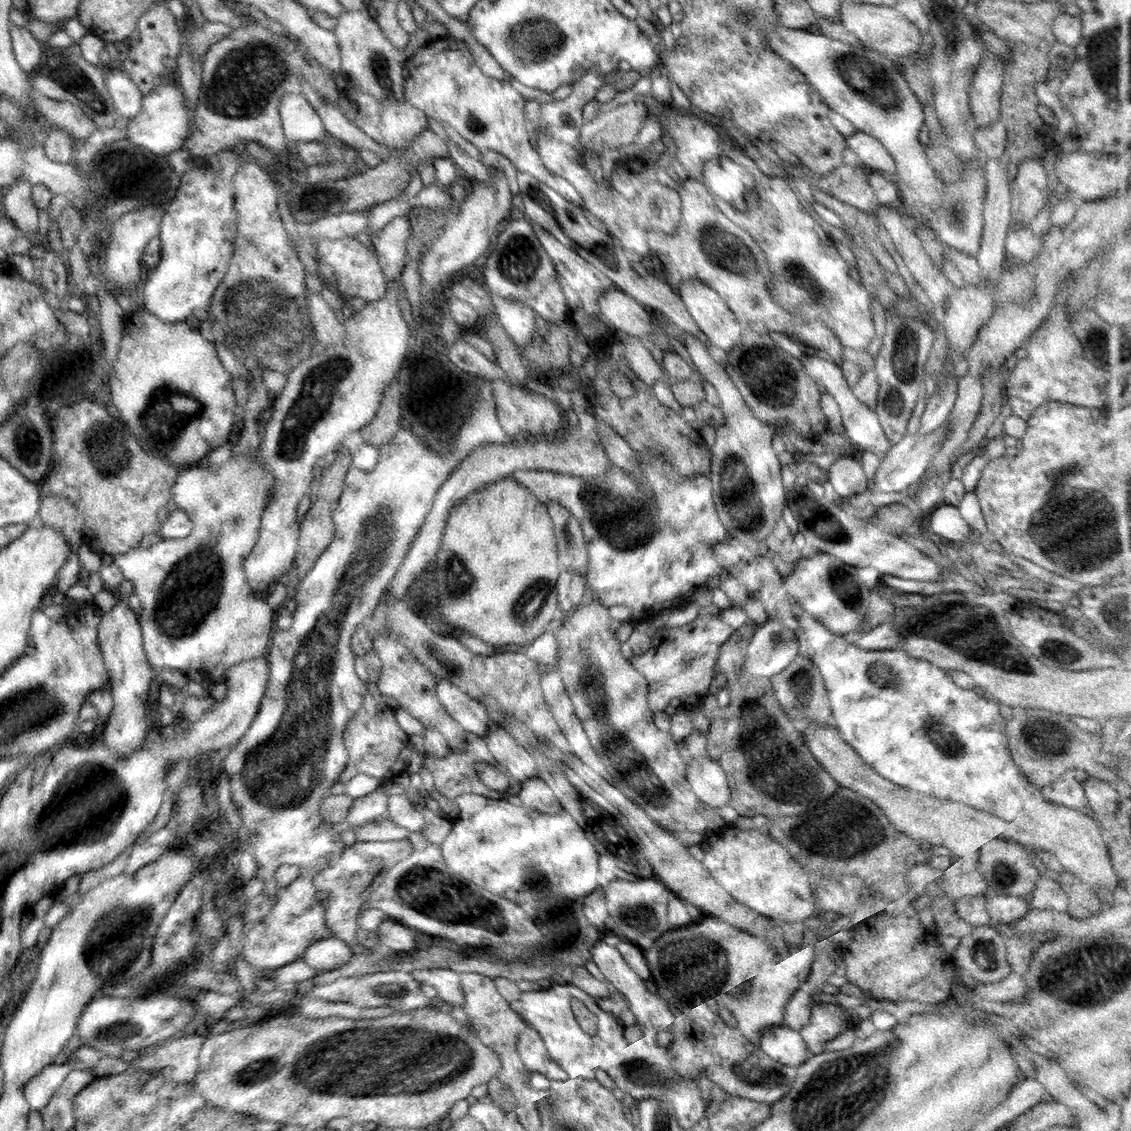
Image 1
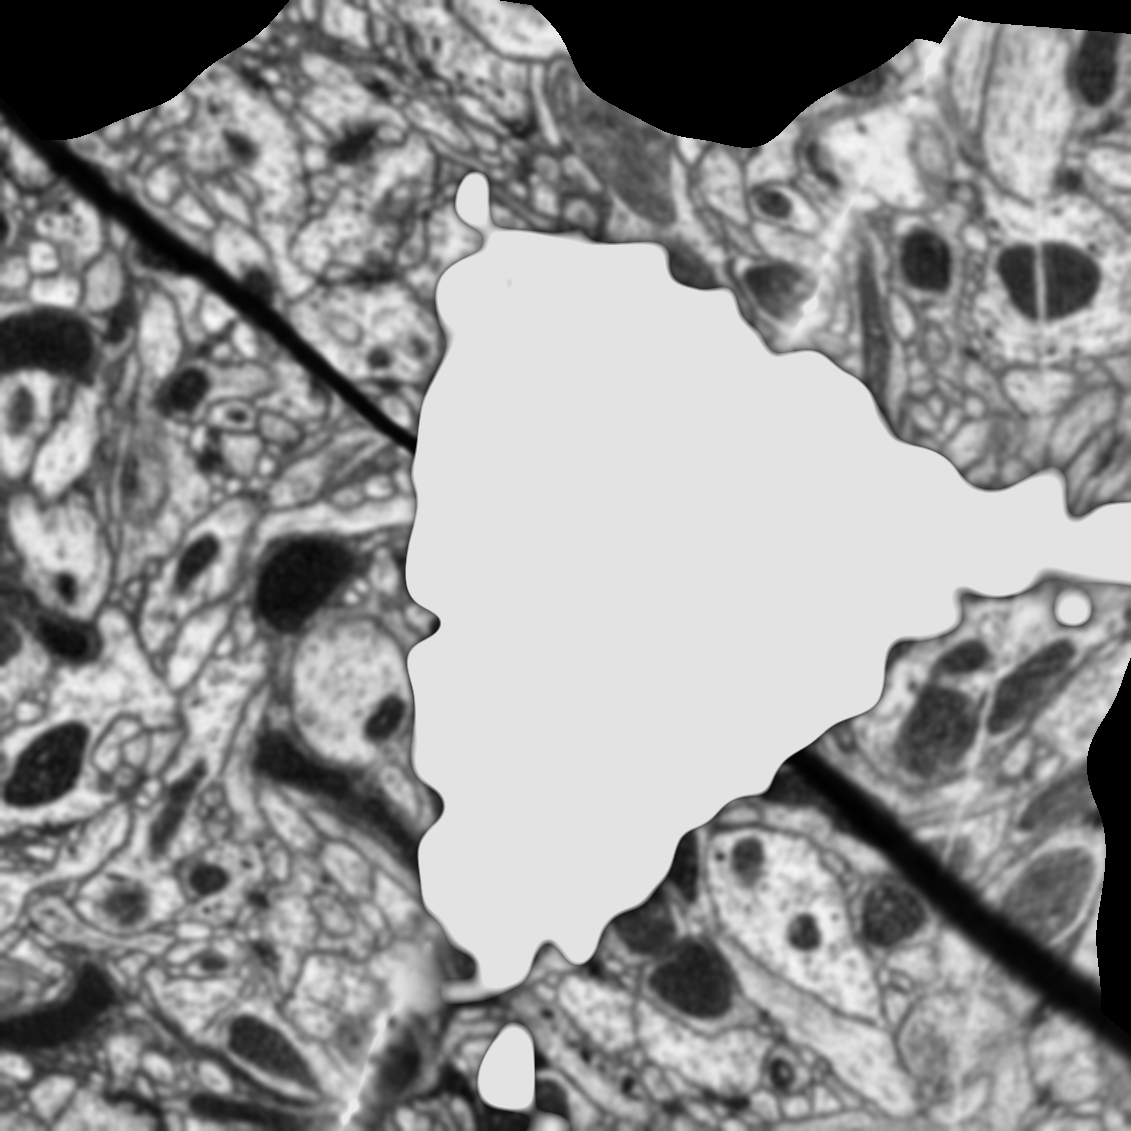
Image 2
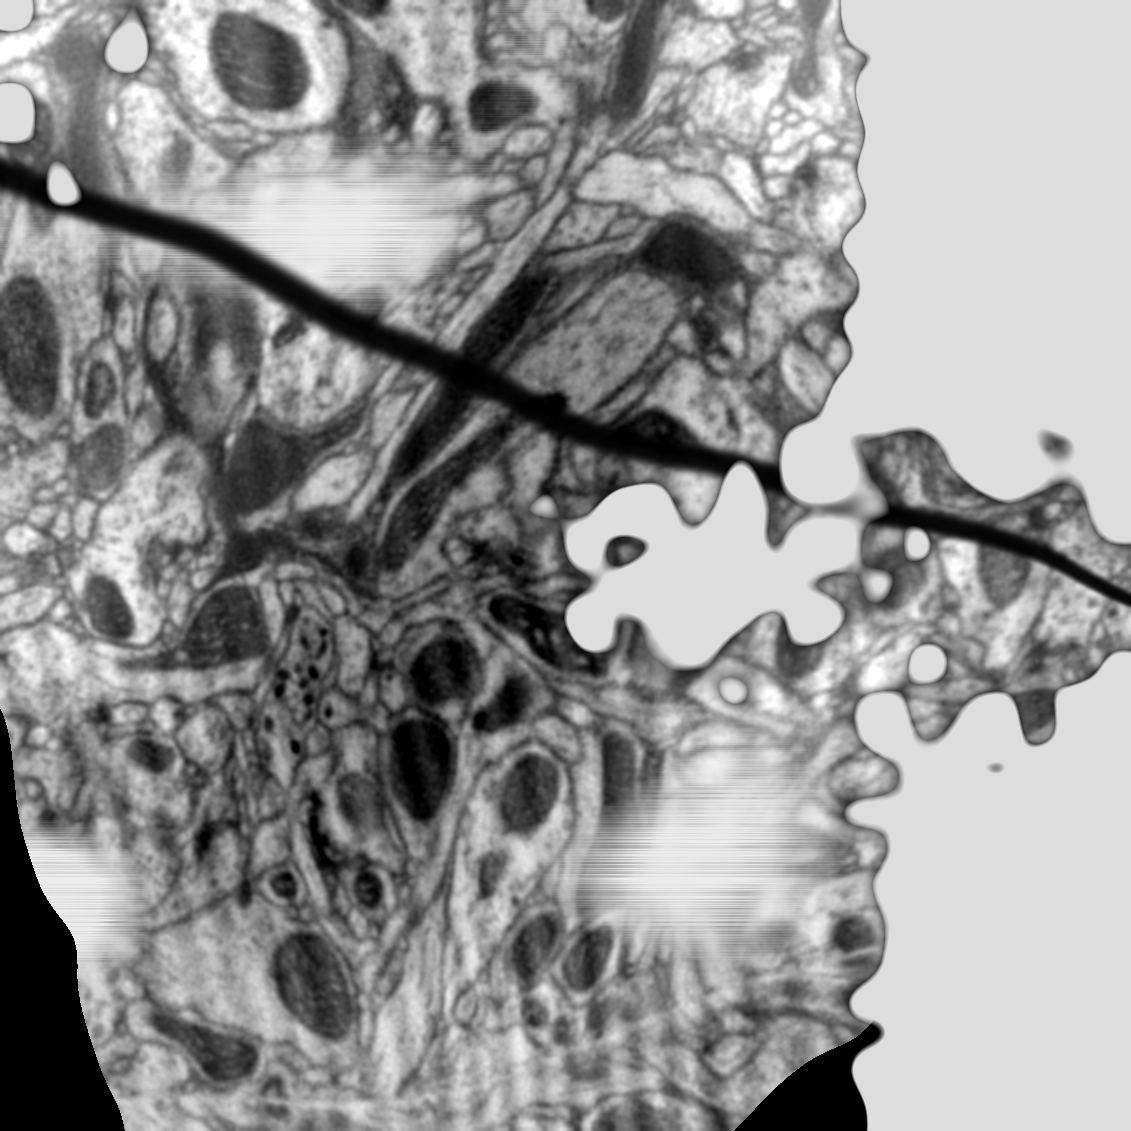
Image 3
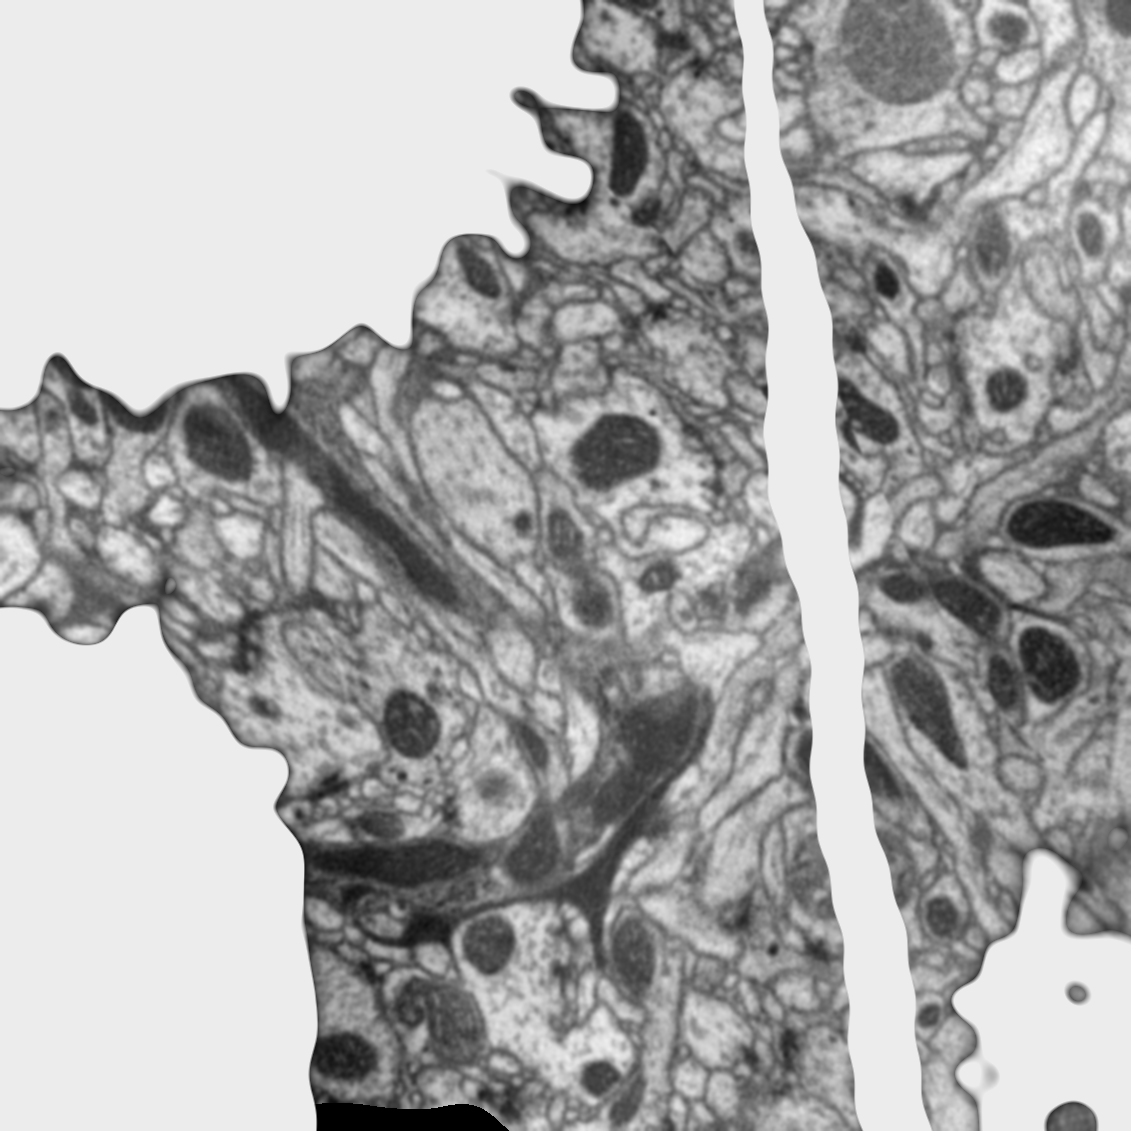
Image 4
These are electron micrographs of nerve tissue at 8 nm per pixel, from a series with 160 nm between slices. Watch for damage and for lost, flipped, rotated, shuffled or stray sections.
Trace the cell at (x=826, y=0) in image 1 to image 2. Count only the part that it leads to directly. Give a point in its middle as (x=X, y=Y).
(x=721, y=179)

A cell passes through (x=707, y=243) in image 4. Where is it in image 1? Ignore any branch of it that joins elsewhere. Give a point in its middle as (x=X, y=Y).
(x=716, y=321)

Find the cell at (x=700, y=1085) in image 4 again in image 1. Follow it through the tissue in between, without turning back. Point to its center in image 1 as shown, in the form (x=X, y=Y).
(x=781, y=1044)

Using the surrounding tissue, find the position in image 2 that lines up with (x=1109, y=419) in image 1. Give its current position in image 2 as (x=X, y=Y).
(x=1008, y=604)

